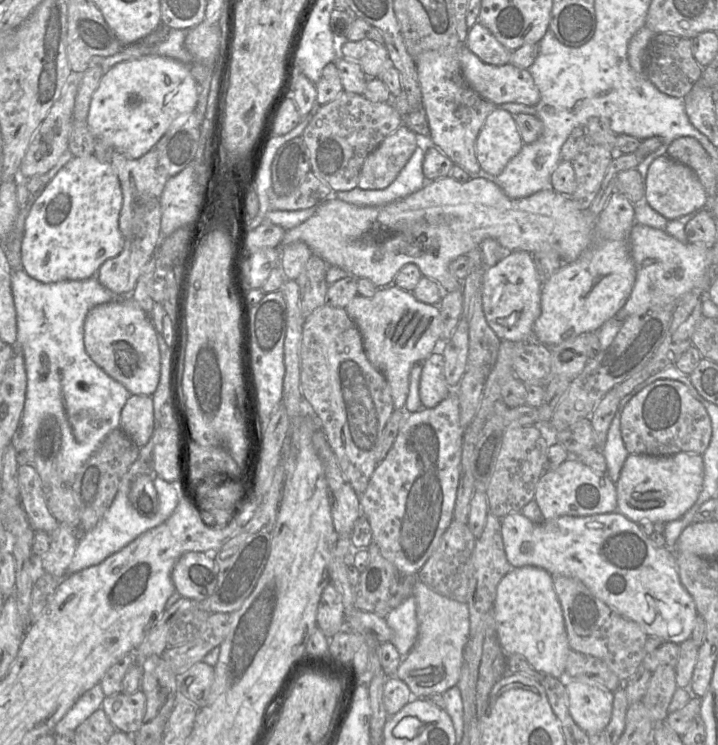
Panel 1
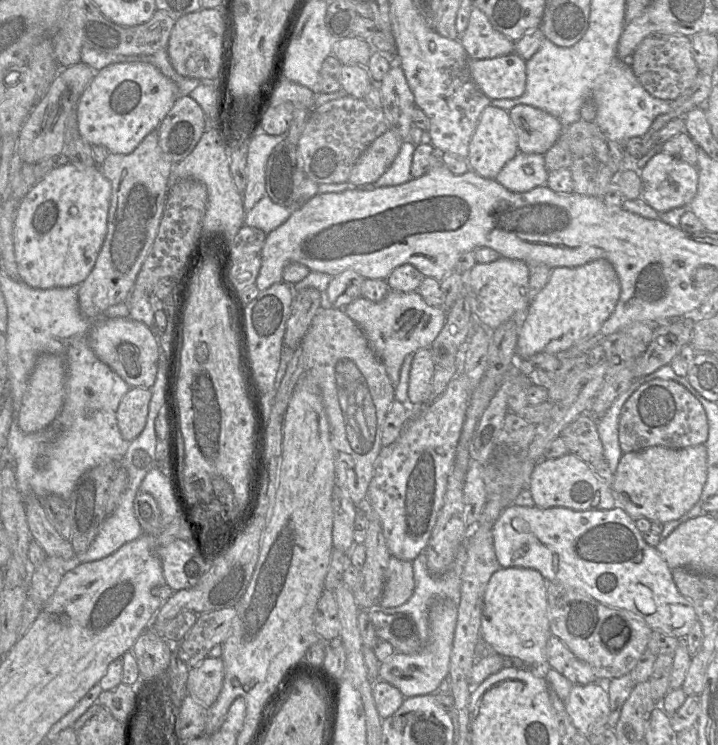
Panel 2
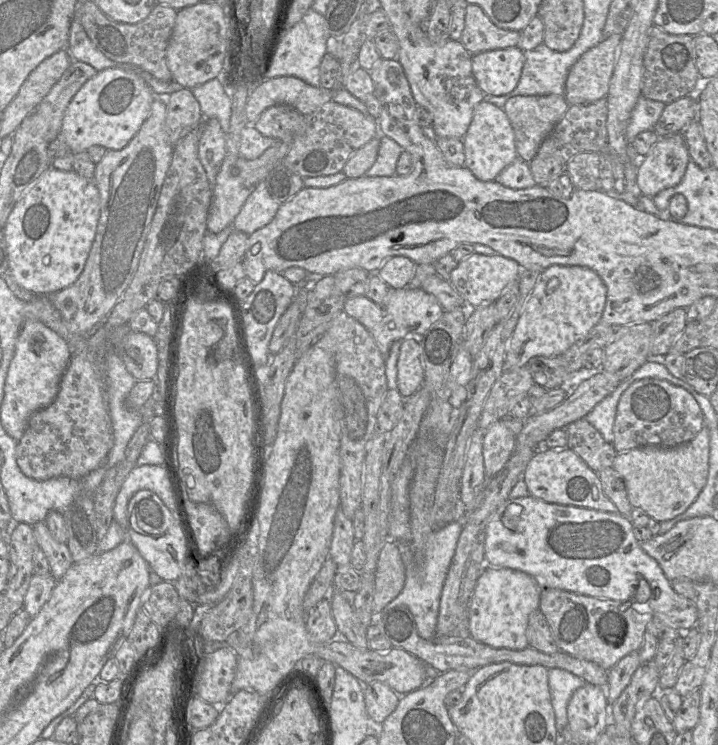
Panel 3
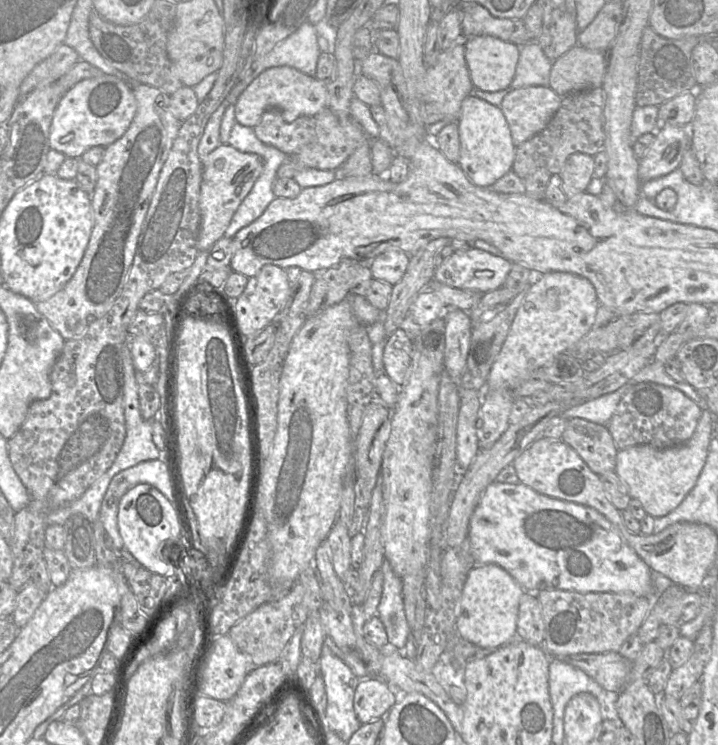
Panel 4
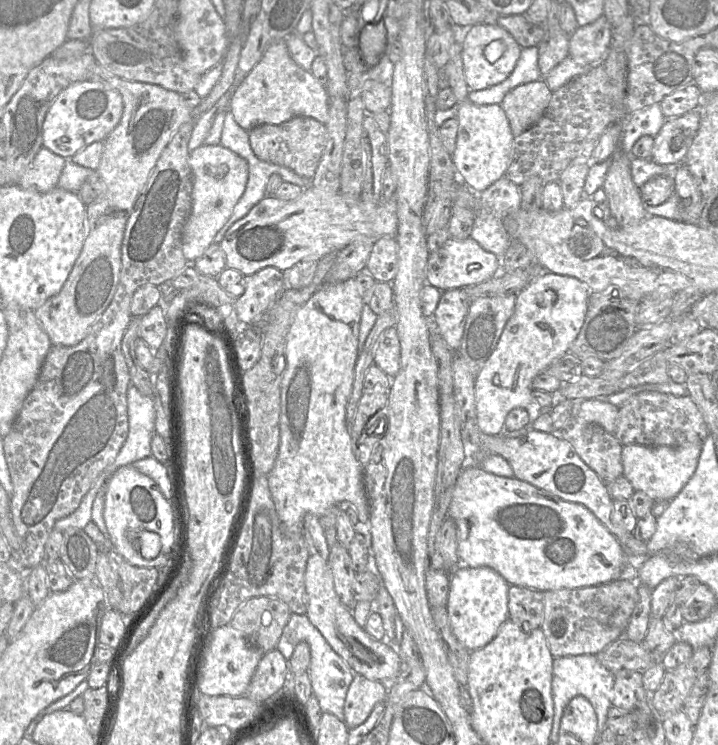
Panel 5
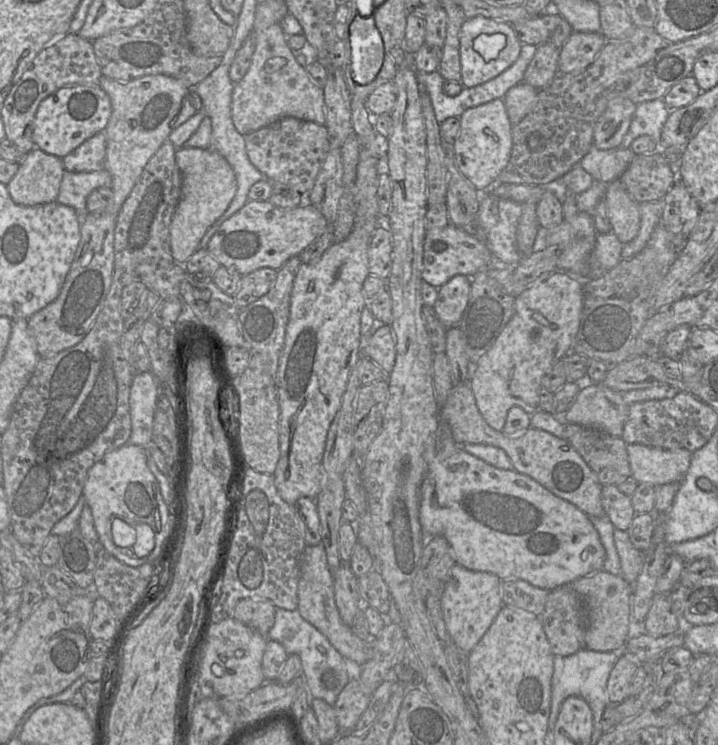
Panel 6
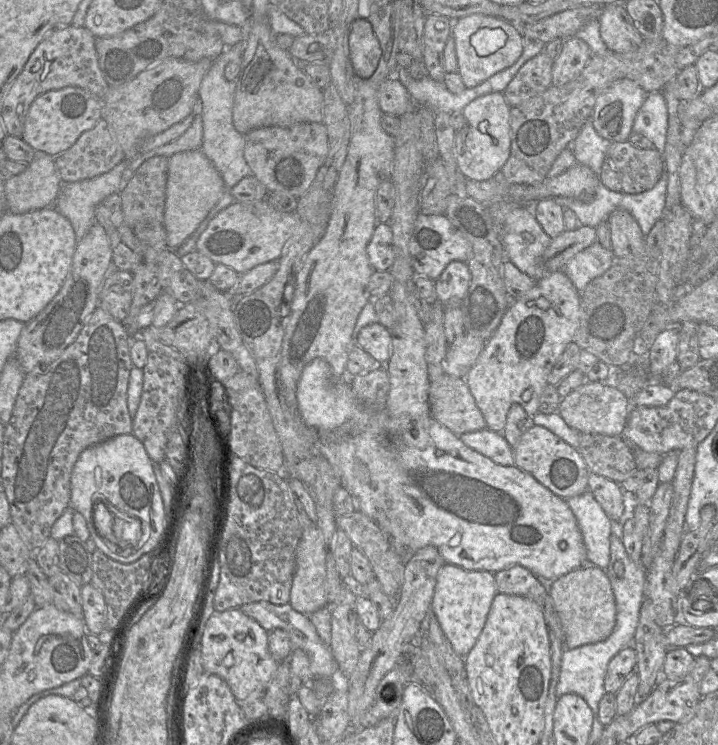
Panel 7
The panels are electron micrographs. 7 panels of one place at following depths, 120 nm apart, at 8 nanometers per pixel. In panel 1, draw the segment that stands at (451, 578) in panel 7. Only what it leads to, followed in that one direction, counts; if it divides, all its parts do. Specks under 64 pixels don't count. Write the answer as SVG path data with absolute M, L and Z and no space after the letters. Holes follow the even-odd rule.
M513 568L499 582L494 601L496 632L507 655L522 655L536 670L560 678L571 650L553 576L543 568Z

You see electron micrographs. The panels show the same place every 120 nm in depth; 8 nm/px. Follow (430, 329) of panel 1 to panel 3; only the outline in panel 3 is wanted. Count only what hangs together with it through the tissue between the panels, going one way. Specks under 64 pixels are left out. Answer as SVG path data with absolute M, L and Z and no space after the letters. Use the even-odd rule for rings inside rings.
M421 288L391 290L386 299L376 304L365 295L347 298L343 311L361 323L373 337L380 353L386 359L393 342L407 337L420 337L442 316L444 310L437 299Z

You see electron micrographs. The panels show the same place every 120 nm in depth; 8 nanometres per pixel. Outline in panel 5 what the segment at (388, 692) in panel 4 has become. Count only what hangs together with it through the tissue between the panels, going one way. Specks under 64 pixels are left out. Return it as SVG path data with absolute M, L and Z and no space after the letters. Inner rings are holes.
M356 674L348 688L344 703L344 723L349 729L365 722L377 703L385 702L387 686Z

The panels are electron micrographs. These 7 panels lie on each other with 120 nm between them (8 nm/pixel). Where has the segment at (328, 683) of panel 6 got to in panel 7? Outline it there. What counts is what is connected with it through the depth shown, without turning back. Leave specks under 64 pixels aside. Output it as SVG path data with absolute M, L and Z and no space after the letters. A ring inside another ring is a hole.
M258 601L245 604L239 608L244 614L253 618L267 632L282 629L289 635L292 651L302 649L310 660L310 670L313 678L331 678L337 683L339 670L330 648L323 643L315 627L310 621L310 615L304 615L292 608L290 603L277 605L268 601Z

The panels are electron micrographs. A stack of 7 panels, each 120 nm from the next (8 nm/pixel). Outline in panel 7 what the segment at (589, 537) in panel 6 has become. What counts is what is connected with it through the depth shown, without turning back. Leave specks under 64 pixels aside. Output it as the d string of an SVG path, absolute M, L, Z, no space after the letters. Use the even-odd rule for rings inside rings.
M316 358L304 367L297 385L296 397L297 414L303 423L313 430L317 452L320 456L327 459L340 475L342 486L354 497L358 511L373 520L387 535L390 539L390 545L392 544L393 550L404 564L419 550L428 546L435 547L445 560L445 563L461 567L467 571L488 571L496 573L513 565L521 565L544 582L551 582L587 564L587 554L581 532L576 518L565 499L553 494L531 474L516 465L503 466L497 464L477 451L467 447L457 435L448 430L435 418L432 418L428 428L429 446L425 449L414 447L410 444L409 439L404 438L403 433L410 433L412 437L415 438L418 433L417 429L414 429L411 424L406 421L392 421L386 408L376 411L369 411L364 408L352 390L349 376L336 376L332 372L330 365L322 358Z

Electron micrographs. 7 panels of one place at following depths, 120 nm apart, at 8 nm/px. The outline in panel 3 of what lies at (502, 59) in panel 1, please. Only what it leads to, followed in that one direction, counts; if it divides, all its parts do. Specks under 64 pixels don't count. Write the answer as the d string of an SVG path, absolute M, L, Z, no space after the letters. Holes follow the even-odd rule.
M468 4L465 26L460 41L472 54L518 46L521 31L503 29L496 26L483 9L476 4Z

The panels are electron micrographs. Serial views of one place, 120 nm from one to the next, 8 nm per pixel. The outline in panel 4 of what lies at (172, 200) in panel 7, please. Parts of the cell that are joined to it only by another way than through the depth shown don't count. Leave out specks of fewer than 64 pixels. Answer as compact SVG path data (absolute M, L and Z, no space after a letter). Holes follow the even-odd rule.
M221 144L203 159L202 166L199 197L201 223L196 246L198 251L208 251L224 236L238 207L261 175L264 161L257 154L244 153L228 144Z

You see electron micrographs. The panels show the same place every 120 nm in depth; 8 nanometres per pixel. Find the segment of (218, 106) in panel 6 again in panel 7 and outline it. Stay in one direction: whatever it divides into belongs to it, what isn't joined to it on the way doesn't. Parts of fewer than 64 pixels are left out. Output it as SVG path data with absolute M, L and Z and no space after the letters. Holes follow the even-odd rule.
M225 49L222 54L213 61L212 66L205 74L198 90L198 97L203 104L201 118L203 121L203 140L200 150L211 161L216 170L220 173L225 191L222 198L209 212L207 217L200 223L197 229L181 244L176 253L181 257L196 250L196 242L202 232L207 228L210 221L223 209L231 205L235 200L230 190L242 178L252 175L251 169L244 159L244 135L239 133L233 125L233 103L236 91L236 81L230 82L225 78L226 66L234 61L240 60L242 50Z

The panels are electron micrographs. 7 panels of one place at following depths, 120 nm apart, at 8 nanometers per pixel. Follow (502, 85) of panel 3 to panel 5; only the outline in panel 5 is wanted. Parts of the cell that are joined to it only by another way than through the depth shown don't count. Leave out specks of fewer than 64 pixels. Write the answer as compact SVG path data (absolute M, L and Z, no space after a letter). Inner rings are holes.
M497 23L472 26L462 44L464 75L469 90L483 90L504 81L515 68L521 49L513 36Z

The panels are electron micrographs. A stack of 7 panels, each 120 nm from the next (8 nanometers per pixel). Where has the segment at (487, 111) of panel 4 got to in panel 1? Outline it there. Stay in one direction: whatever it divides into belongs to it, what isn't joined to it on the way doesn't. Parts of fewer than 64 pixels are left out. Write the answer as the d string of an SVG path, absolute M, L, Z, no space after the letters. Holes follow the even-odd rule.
M496 108L487 116L475 143L481 173L498 176L524 144L514 115Z

